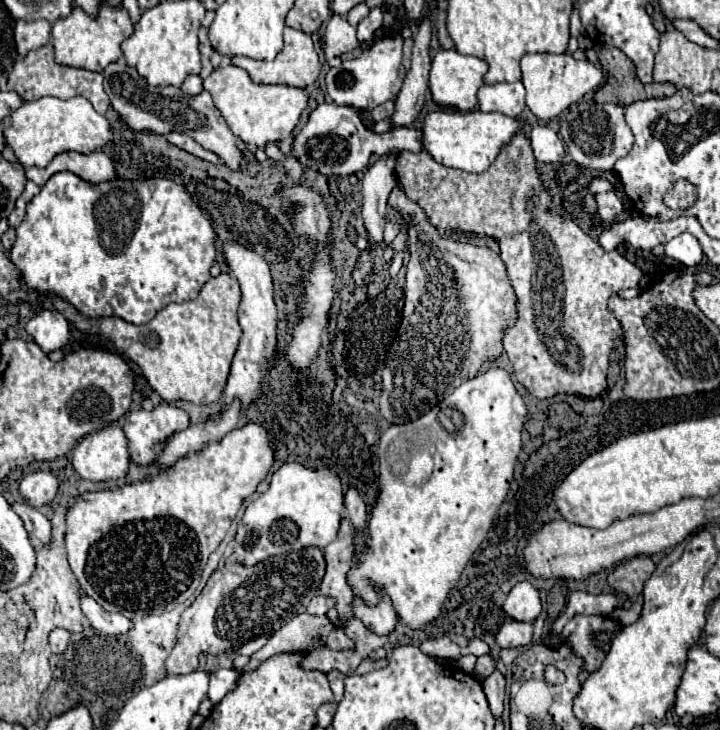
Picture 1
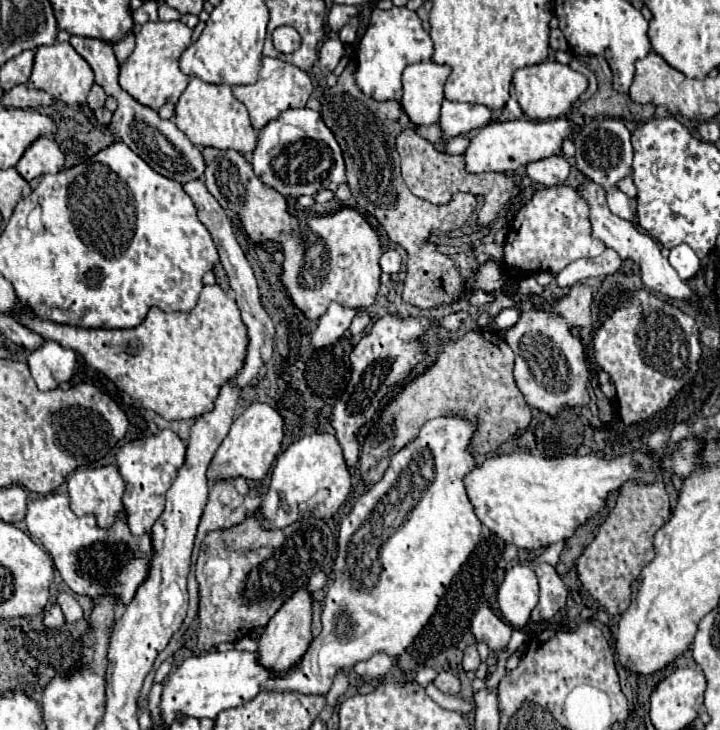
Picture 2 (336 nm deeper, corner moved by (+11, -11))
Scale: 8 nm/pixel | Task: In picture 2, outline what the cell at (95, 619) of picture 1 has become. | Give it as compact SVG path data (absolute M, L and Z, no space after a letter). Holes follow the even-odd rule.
M59 591L55 603L61 607L67 623L77 623L77 621L83 619L83 609L81 609L81 605L77 603L77 599L75 599L71 593Z

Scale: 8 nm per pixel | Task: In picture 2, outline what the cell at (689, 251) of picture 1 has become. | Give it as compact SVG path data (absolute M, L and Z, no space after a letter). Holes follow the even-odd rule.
M689 245L673 247L669 253L669 263L683 281L691 279L699 271L699 257L695 255L695 251Z

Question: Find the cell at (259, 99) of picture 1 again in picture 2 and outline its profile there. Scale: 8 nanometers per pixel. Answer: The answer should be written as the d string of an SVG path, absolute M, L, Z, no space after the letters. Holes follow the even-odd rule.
M193 77L179 97L175 105L175 125L195 143L195 145L211 145L217 149L235 149L239 153L251 153L257 147L259 131L253 129L249 121L249 113L241 101L237 101L231 93L231 87L221 83L205 83Z

